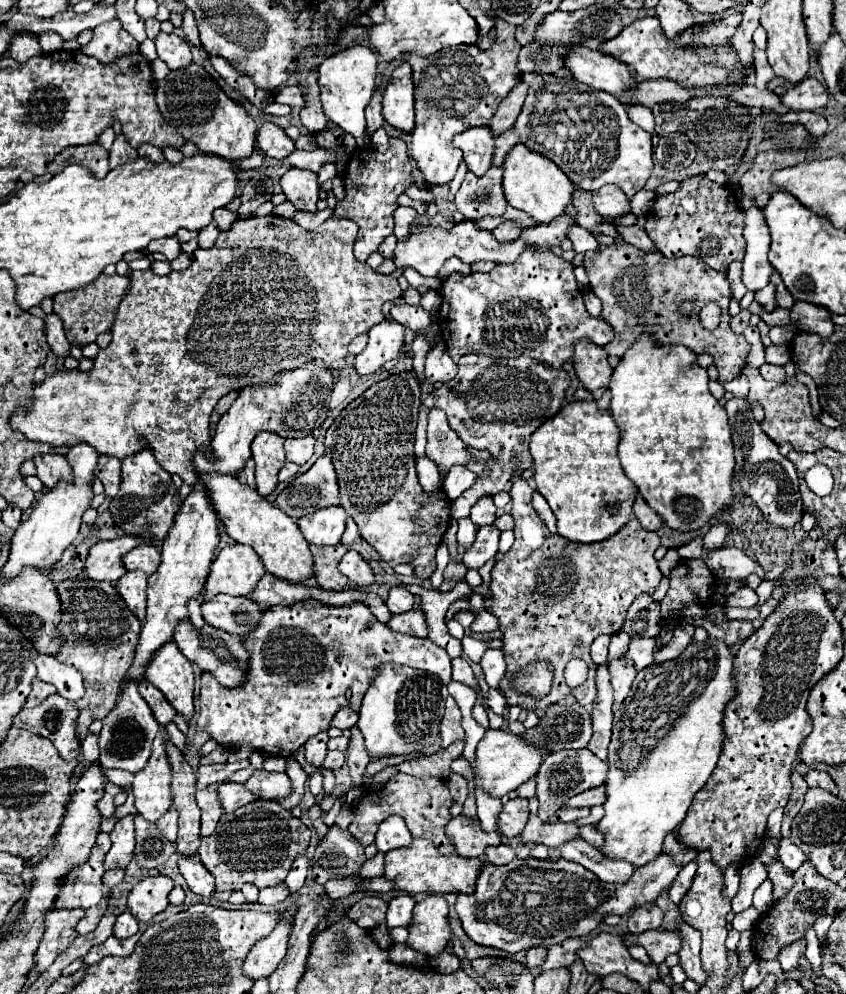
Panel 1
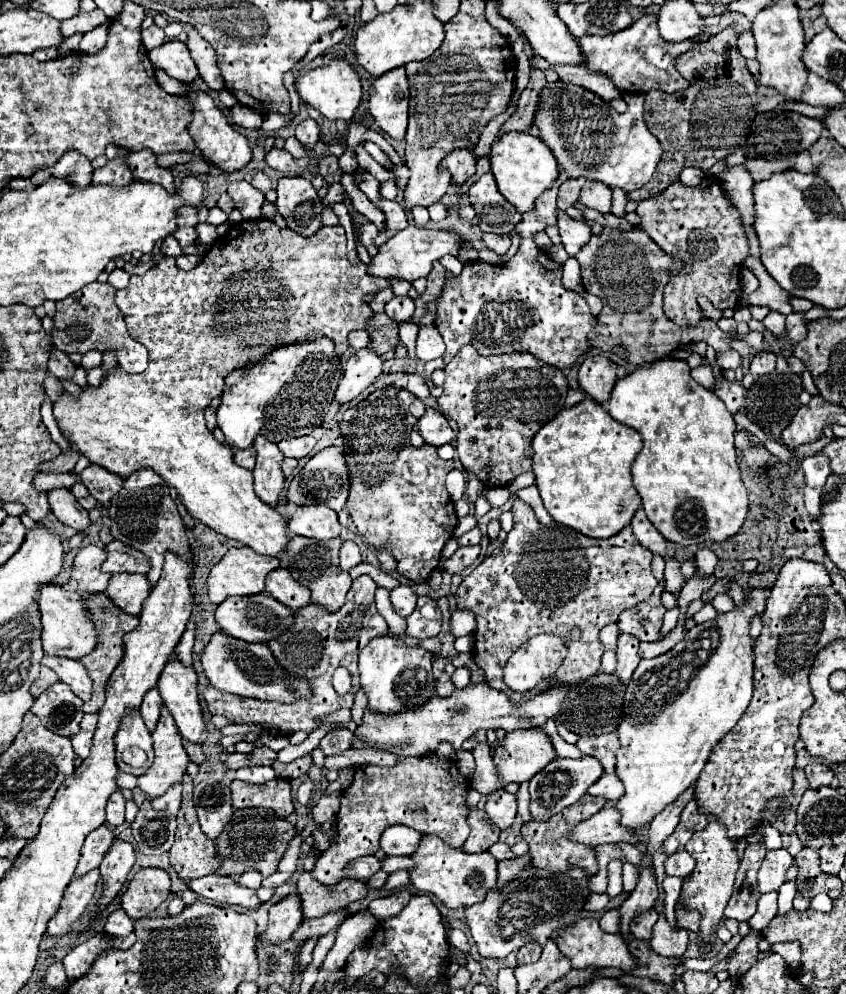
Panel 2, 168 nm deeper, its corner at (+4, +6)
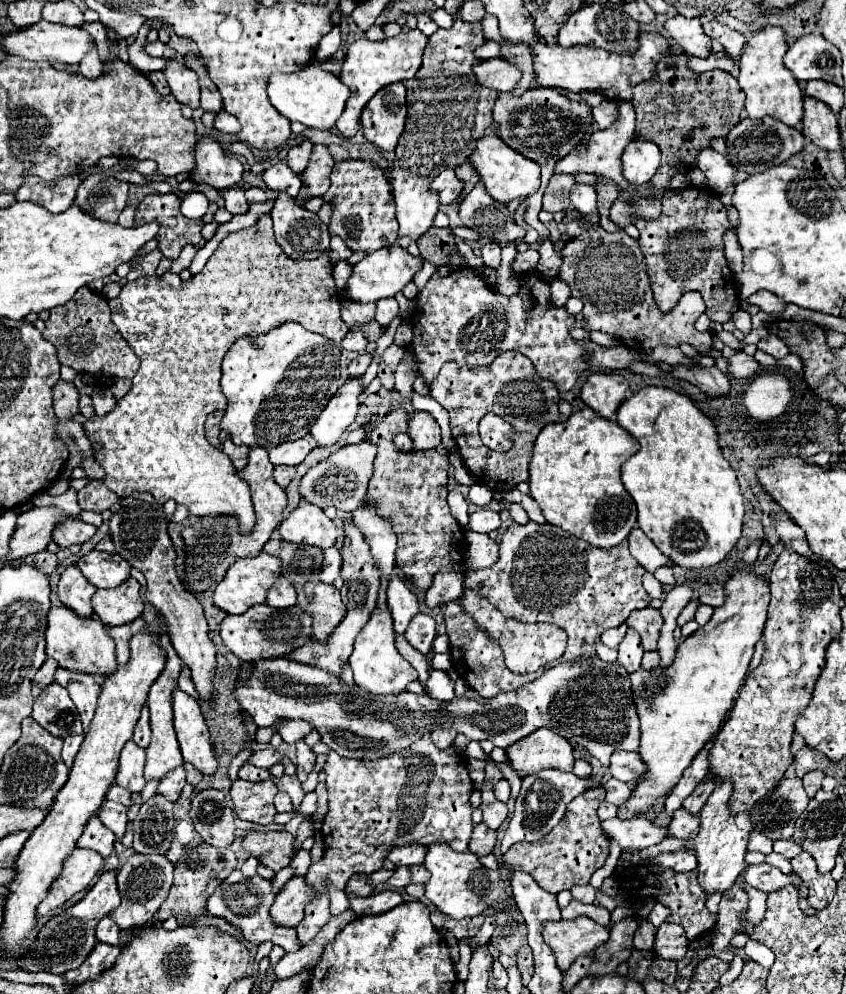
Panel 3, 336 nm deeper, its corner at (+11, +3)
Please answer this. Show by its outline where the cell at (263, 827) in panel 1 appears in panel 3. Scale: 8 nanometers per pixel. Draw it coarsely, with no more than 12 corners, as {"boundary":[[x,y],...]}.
{"boundary":[[249,831],[241,847],[275,873],[293,859],[287,831]]}

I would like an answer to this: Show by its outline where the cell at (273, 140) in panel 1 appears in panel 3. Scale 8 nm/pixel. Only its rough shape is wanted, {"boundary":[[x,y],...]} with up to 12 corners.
{"boundary":[[285,163],[263,171],[269,189],[287,191],[295,197],[301,177]]}

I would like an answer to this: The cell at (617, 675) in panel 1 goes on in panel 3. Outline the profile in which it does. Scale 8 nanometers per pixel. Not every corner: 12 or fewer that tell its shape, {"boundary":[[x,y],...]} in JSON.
{"boundary":[[629,629],[619,643],[617,663],[633,673],[641,667],[643,647]]}

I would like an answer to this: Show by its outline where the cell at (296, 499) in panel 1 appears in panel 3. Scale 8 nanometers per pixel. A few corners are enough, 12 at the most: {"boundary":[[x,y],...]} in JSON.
{"boundary":[[339,447],[313,465],[301,499],[355,511],[365,499],[375,447]]}

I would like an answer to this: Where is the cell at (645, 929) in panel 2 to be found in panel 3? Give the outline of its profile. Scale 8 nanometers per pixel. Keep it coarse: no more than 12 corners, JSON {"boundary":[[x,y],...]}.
{"boundary":[[643,919],[633,937],[635,949],[651,949],[655,925]]}

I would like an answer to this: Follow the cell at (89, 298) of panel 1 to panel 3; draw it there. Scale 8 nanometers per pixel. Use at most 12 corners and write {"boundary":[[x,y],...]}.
{"boundary":[[89,287],[51,309],[59,363],[131,379],[139,359]]}

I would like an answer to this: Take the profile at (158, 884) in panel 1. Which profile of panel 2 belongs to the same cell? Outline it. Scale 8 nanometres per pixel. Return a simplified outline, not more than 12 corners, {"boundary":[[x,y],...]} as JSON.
{"boundary":[[142,868],[128,882],[120,908],[146,918],[170,894],[162,868]]}

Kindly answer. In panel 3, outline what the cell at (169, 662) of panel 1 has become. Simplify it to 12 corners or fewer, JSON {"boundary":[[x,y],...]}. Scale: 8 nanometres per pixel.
{"boundary":[[175,687],[173,723],[183,759],[219,769],[199,701]]}

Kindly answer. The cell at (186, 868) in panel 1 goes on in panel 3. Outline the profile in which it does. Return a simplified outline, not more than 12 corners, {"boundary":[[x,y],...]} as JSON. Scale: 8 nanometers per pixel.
{"boundary":[[233,871],[207,899],[251,943],[295,951],[295,929],[269,923],[271,881]]}

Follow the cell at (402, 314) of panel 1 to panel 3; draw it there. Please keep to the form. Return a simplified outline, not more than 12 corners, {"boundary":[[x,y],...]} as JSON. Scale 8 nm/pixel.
{"boundary":[[393,297],[377,301],[377,323],[387,327],[399,317]]}

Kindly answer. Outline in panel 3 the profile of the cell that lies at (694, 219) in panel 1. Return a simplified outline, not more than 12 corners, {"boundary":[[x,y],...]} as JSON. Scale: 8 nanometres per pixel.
{"boundary":[[667,189],[637,219],[655,303],[699,291],[725,323],[739,295],[717,193]]}

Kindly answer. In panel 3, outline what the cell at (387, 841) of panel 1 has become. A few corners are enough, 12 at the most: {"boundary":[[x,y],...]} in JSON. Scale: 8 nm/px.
{"boundary":[[423,845],[393,847],[387,859],[397,867],[421,865],[425,859]]}

